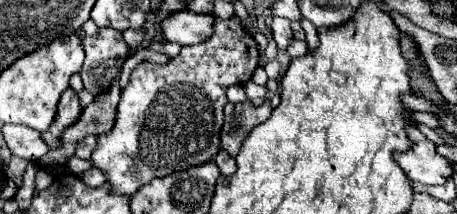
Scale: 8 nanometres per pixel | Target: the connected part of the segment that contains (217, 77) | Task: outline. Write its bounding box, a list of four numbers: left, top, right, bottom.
[92,16,260,194]

